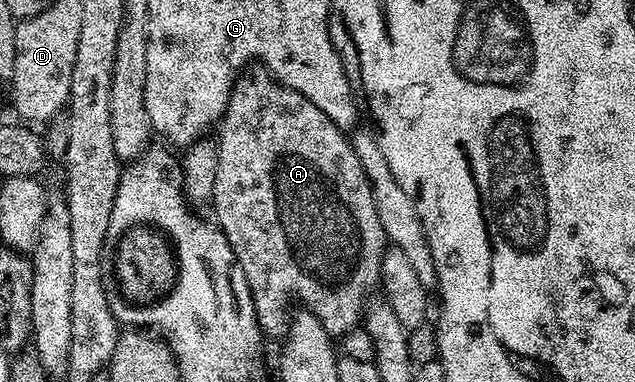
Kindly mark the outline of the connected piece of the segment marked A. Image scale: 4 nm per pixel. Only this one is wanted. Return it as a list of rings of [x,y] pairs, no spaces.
[[[252,66],[241,71],[232,85],[232,93],[223,116],[218,121],[220,140],[216,144],[218,154],[218,174],[214,174],[211,207],[216,208],[215,223],[230,242],[236,255],[236,261],[242,266],[242,274],[246,274],[246,282],[252,291],[252,301],[256,307],[256,317],[267,321],[267,316],[280,316],[288,304],[288,296],[301,300],[303,307],[316,315],[326,326],[329,336],[343,338],[347,332],[361,323],[369,303],[367,298],[372,291],[377,291],[382,270],[382,258],[386,247],[384,227],[378,218],[378,210],[374,206],[374,198],[370,190],[370,182],[362,170],[362,164],[354,154],[349,137],[329,118],[310,102],[298,90],[290,90],[272,77],[271,72],[263,66]]]

